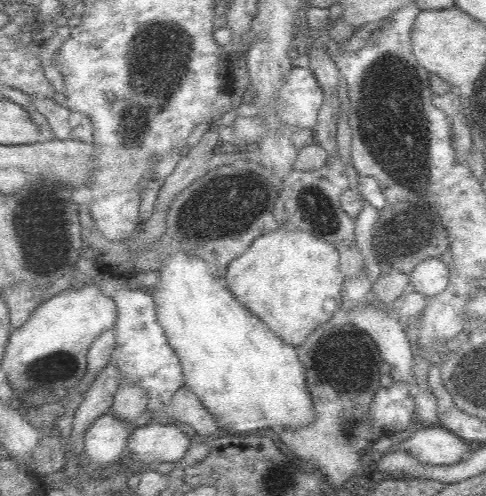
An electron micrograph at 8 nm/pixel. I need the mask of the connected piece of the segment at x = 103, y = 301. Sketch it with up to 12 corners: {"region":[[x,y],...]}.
{"region":[[74,284],[12,330],[2,368],[26,392],[72,388],[118,306]]}

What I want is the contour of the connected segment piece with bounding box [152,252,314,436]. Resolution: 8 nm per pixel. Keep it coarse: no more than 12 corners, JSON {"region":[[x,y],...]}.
{"region":[[162,262],[156,320],[220,434],[300,428],[296,348],[208,262]]}

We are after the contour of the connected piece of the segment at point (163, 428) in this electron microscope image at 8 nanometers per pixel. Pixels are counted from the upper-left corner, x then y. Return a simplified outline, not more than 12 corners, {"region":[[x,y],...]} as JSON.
{"region":[[148,422],[132,432],[126,458],[180,462],[190,430]]}

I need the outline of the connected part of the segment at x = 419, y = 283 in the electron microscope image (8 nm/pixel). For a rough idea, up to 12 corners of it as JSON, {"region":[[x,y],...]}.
{"region":[[440,258],[422,260],[410,290],[434,298],[450,282]]}

